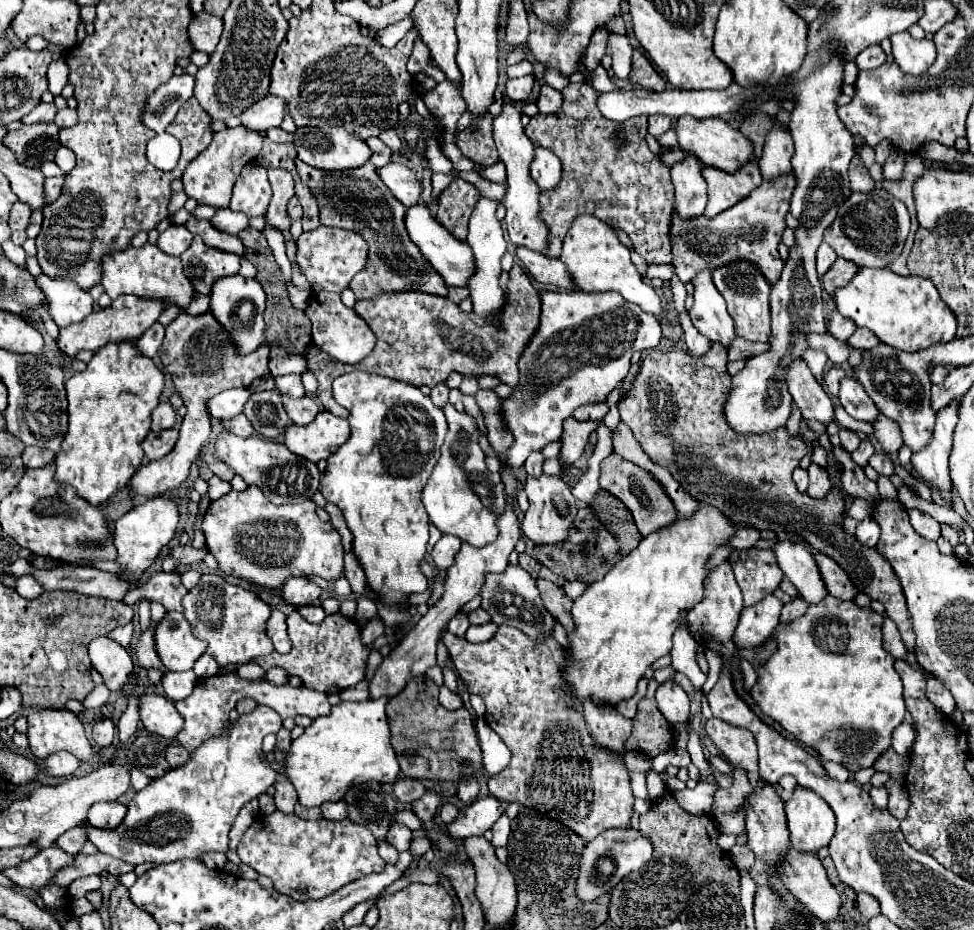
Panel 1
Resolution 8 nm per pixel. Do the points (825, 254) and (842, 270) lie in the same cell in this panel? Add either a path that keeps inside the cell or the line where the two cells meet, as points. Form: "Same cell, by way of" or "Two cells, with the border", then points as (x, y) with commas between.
Two cells, with the border (820, 278), (823, 278), (823, 275), (825, 275), (825, 273), (829, 271), (829, 269), (833, 266), (833, 263), (835, 263), (835, 261), (838, 258)

